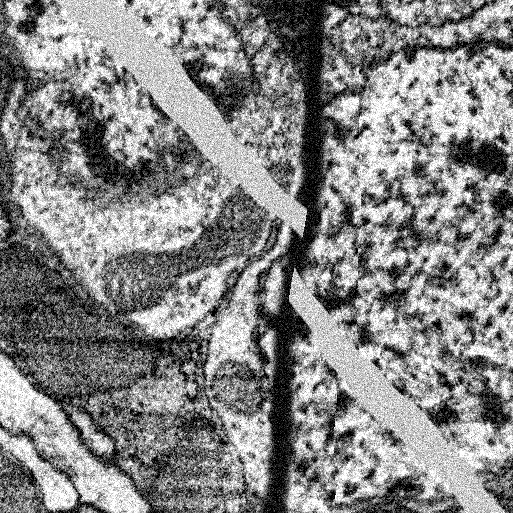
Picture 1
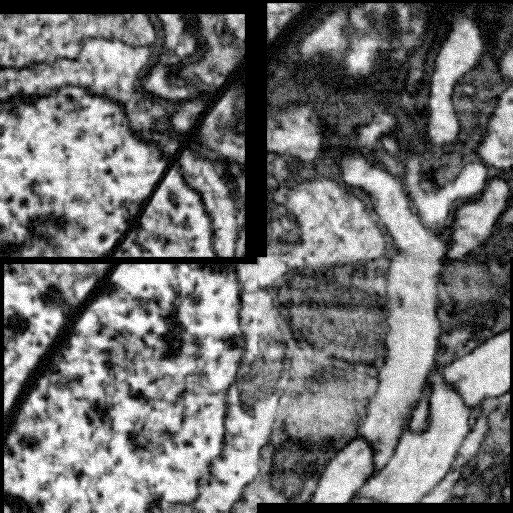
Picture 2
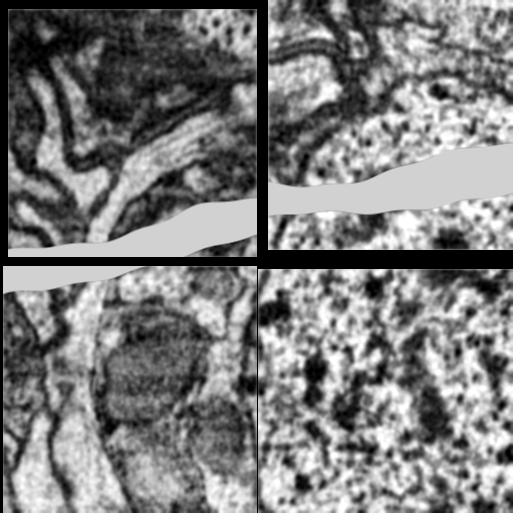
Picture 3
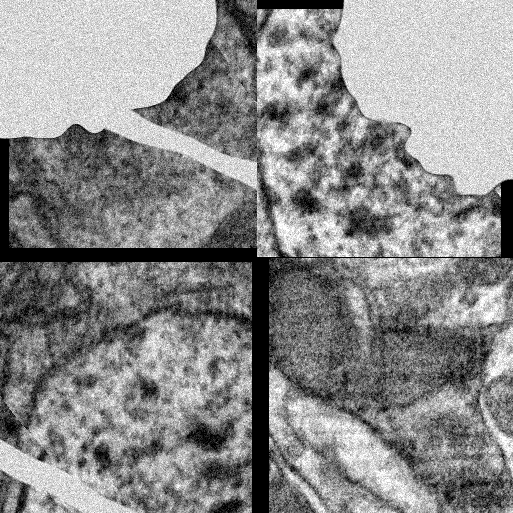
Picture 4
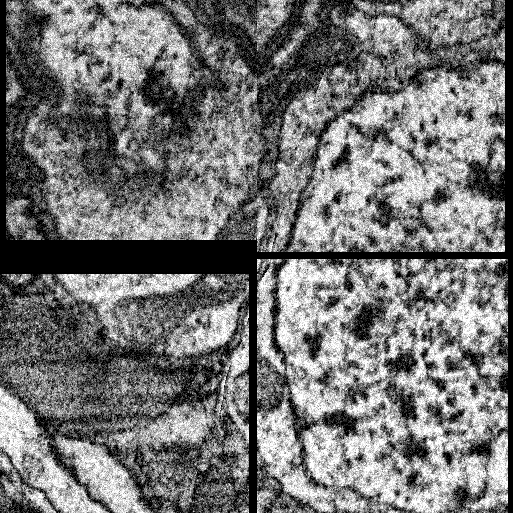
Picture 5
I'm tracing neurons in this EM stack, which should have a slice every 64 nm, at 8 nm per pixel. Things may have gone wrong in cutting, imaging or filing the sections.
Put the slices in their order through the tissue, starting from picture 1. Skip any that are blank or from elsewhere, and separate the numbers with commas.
1, 5, 4, 2, 3

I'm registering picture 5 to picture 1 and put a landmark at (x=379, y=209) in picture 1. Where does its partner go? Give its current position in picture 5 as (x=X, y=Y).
(x=410, y=235)

